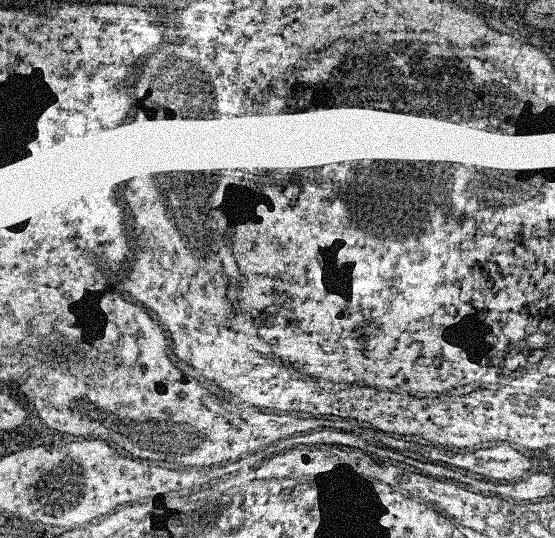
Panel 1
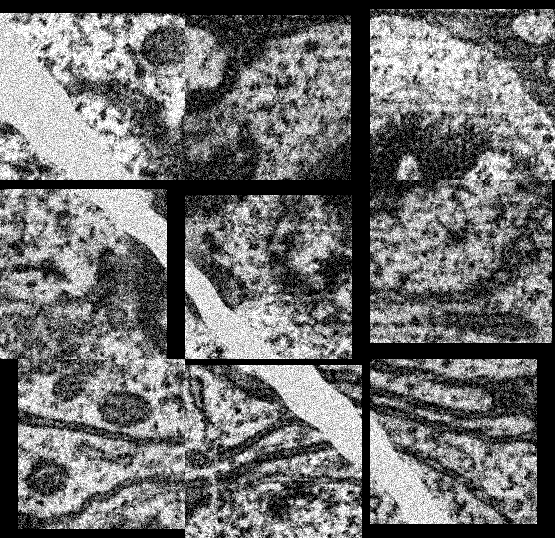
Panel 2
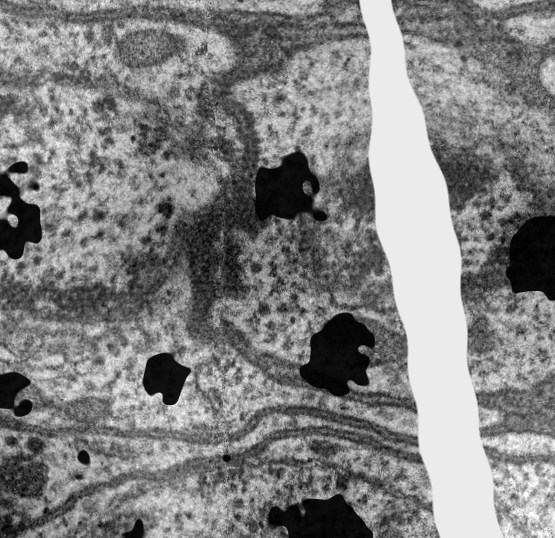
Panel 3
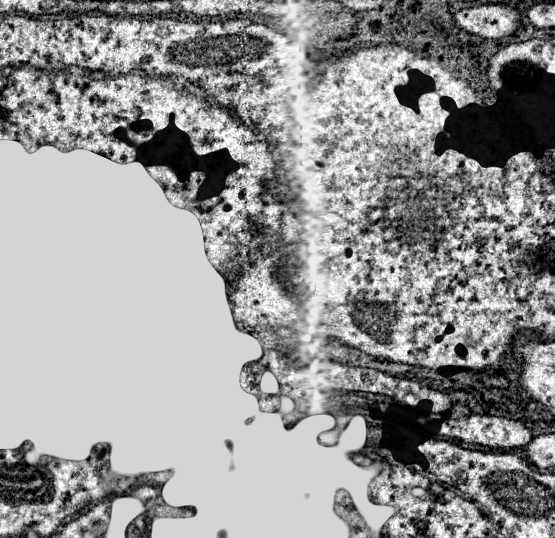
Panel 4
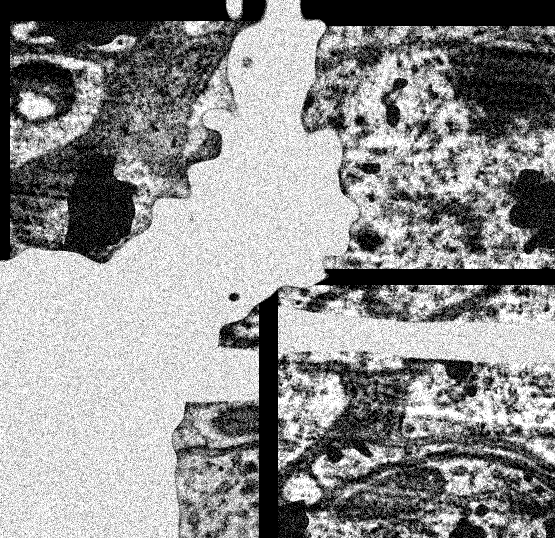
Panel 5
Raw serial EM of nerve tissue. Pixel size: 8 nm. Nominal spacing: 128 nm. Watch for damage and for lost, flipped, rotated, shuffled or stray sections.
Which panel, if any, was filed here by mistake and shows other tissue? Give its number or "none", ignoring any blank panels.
none

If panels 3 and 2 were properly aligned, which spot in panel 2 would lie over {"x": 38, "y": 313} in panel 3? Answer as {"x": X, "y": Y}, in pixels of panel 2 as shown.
{"x": 37, "y": 328}

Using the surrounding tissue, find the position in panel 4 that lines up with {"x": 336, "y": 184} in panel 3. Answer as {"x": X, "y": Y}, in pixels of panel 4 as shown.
{"x": 365, "y": 168}

